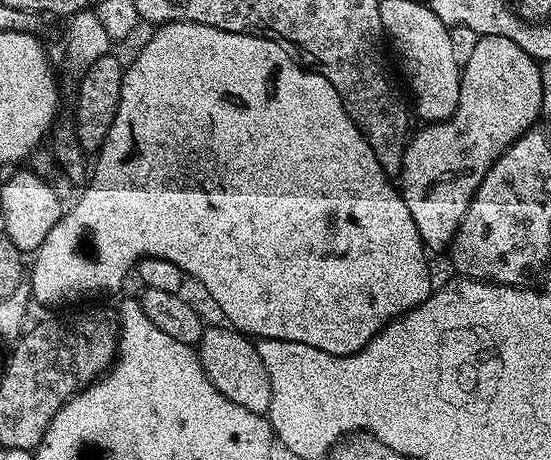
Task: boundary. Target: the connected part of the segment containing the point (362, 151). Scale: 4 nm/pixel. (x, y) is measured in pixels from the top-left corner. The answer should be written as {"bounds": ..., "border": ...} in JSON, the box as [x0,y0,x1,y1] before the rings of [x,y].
{"bounds":[28,22,432,356],"border":[[[168,22],[168,23],[165,23],[165,24],[162,24],[162,25],[159,25],[159,26],[158,26],[158,27],[157,27],[157,29],[155,29],[155,30],[158,30],[158,31],[156,31],[156,32],[155,32],[155,34],[154,34],[154,35],[152,35],[152,36],[151,36],[151,38],[150,38],[150,39],[148,39],[148,40],[147,40],[147,42],[146,42],[146,43],[144,43],[144,44],[143,44],[143,46],[142,46],[142,51],[140,51],[140,52],[139,52],[139,54],[138,54],[138,55],[136,55],[136,56],[135,56],[135,58],[134,58],[134,63],[132,63],[132,64],[131,64],[131,66],[130,66],[130,63],[129,63],[129,65],[127,65],[127,66],[126,66],[126,67],[125,67],[125,70],[124,70],[124,73],[123,73],[123,75],[122,75],[122,87],[121,87],[121,88],[120,88],[120,108],[116,108],[116,120],[112,120],[112,128],[108,128],[108,136],[107,136],[107,137],[106,137],[106,139],[105,139],[105,140],[104,140],[104,144],[103,144],[103,145],[102,145],[102,148],[101,148],[101,150],[99,150],[99,151],[98,151],[98,152],[97,152],[97,154],[96,154],[96,159],[98,159],[98,163],[96,163],[96,164],[95,164],[95,166],[94,166],[94,163],[93,163],[93,166],[92,166],[92,173],[91,173],[91,174],[90,174],[90,175],[89,175],[89,178],[88,178],[88,185],[87,185],[87,186],[86,186],[86,187],[85,187],[85,189],[83,189],[83,190],[82,190],[82,191],[81,191],[81,193],[82,193],[82,192],[83,192],[83,194],[82,194],[82,195],[80,195],[80,196],[79,196],[79,198],[78,198],[78,203],[76,203],[76,204],[75,204],[75,206],[74,206],[74,207],[72,207],[72,208],[71,208],[71,210],[70,210],[70,207],[69,207],[69,209],[67,209],[67,210],[66,210],[66,211],[65,211],[65,213],[63,213],[63,215],[62,215],[62,218],[61,218],[61,219],[60,219],[60,220],[59,220],[59,222],[58,222],[58,223],[56,223],[56,225],[55,225],[55,227],[54,227],[54,228],[52,228],[52,230],[51,230],[51,231],[50,231],[50,232],[49,232],[49,234],[48,234],[48,236],[46,236],[46,237],[45,237],[45,239],[44,239],[44,242],[43,242],[43,243],[42,243],[42,244],[40,244],[40,246],[39,246],[39,248],[38,248],[38,250],[35,250],[35,251],[34,251],[34,253],[33,253],[33,254],[32,254],[32,259],[34,259],[34,267],[32,267],[32,268],[31,268],[31,270],[30,270],[30,267],[29,267],[29,270],[28,270],[28,285],[29,285],[29,287],[30,287],[30,293],[31,293],[31,295],[32,295],[32,298],[33,298],[33,301],[34,301],[34,302],[35,302],[35,303],[37,303],[37,302],[39,302],[39,304],[40,304],[40,305],[42,305],[42,306],[66,306],[66,305],[68,305],[68,304],[69,304],[69,302],[78,302],[78,301],[80,301],[80,300],[81,300],[81,298],[90,298],[90,297],[92,297],[92,296],[93,296],[93,294],[106,294],[106,293],[108,293],[108,292],[109,292],[109,290],[118,290],[118,289],[120,289],[120,288],[121,288],[121,286],[122,286],[122,281],[124,281],[124,280],[125,280],[125,278],[126,278],[126,273],[128,273],[128,272],[129,272],[129,270],[130,270],[130,273],[131,273],[131,271],[133,271],[133,270],[134,270],[134,269],[135,269],[135,266],[136,266],[136,264],[137,264],[137,263],[139,263],[139,262],[141,262],[141,261],[143,261],[143,260],[145,260],[145,259],[147,259],[147,258],[159,258],[159,259],[160,259],[160,260],[168,260],[168,261],[169,261],[169,262],[171,262],[171,263],[172,263],[172,264],[176,264],[176,268],[180,268],[180,269],[181,269],[181,270],[182,270],[182,272],[183,272],[183,275],[186,275],[186,276],[189,276],[189,277],[190,277],[190,274],[191,274],[191,276],[192,276],[192,277],[194,277],[194,278],[195,278],[195,280],[196,280],[196,281],[198,281],[198,282],[199,282],[199,284],[200,284],[200,285],[202,285],[202,286],[203,286],[203,288],[204,288],[204,289],[206,289],[206,294],[207,294],[207,296],[208,296],[208,297],[210,297],[210,298],[211,298],[211,300],[212,300],[212,301],[214,301],[214,302],[215,302],[215,304],[216,304],[216,305],[218,305],[218,310],[219,310],[219,312],[220,312],[220,313],[222,313],[222,314],[223,314],[223,316],[224,316],[224,317],[226,317],[226,318],[227,318],[227,319],[226,319],[226,318],[223,318],[223,319],[225,319],[225,321],[226,321],[226,322],[227,322],[227,323],[229,323],[229,325],[230,325],[230,326],[231,326],[231,327],[233,327],[233,329],[235,329],[235,330],[239,330],[239,332],[240,332],[240,333],[241,333],[241,334],[245,334],[245,335],[247,335],[247,336],[249,336],[249,337],[250,337],[250,338],[251,338],[251,339],[254,339],[254,340],[261,340],[261,339],[263,339],[263,338],[271,338],[271,339],[272,339],[272,340],[292,340],[292,341],[293,341],[293,342],[295,342],[295,343],[296,343],[296,344],[312,344],[312,348],[320,348],[320,352],[328,352],[328,353],[329,353],[329,354],[335,354],[335,355],[336,355],[336,356],[348,356],[348,355],[349,355],[349,354],[358,354],[358,353],[359,353],[359,352],[360,352],[360,351],[361,351],[361,350],[362,350],[362,349],[364,349],[364,348],[365,348],[365,346],[367,346],[367,345],[368,345],[368,344],[369,344],[369,343],[370,343],[370,341],[372,341],[372,340],[373,340],[373,338],[374,338],[374,337],[376,337],[376,335],[378,335],[378,333],[379,333],[379,332],[381,332],[381,331],[382,331],[382,329],[384,329],[384,327],[386,327],[386,326],[387,326],[387,325],[388,325],[388,324],[389,324],[389,323],[390,323],[390,322],[392,322],[392,321],[394,321],[394,319],[396,319],[396,318],[399,318],[399,316],[400,316],[400,315],[401,315],[401,314],[406,314],[406,313],[408,313],[408,312],[409,312],[409,310],[411,310],[411,309],[412,309],[412,308],[416,308],[416,307],[417,307],[417,306],[418,306],[418,305],[419,305],[419,304],[420,304],[420,303],[421,303],[421,302],[422,302],[422,301],[423,301],[423,300],[425,300],[425,299],[426,299],[426,298],[427,298],[427,297],[428,297],[428,295],[430,295],[430,293],[432,293],[432,285],[431,285],[431,286],[430,286],[430,266],[429,266],[429,264],[428,264],[428,263],[426,263],[426,257],[428,257],[428,251],[427,251],[427,249],[426,249],[426,246],[425,246],[425,244],[424,244],[424,243],[423,243],[423,242],[422,242],[422,241],[421,241],[421,240],[420,240],[420,232],[416,232],[416,224],[415,224],[415,223],[414,223],[414,222],[413,222],[413,220],[412,220],[412,212],[408,212],[408,204],[404,204],[404,200],[403,200],[403,199],[402,199],[402,192],[401,192],[401,189],[399,189],[399,187],[398,187],[398,186],[397,186],[397,185],[395,185],[395,183],[394,183],[394,186],[393,186],[393,184],[392,184],[392,183],[390,183],[390,182],[393,182],[393,181],[391,181],[391,179],[390,179],[390,178],[389,178],[389,177],[388,177],[388,175],[387,175],[387,174],[385,174],[385,172],[383,172],[383,171],[382,171],[382,169],[381,169],[381,168],[380,168],[380,160],[376,160],[376,155],[375,155],[375,154],[374,154],[374,153],[372,153],[372,148],[368,148],[368,140],[364,140],[364,136],[363,136],[363,135],[362,135],[362,133],[361,133],[361,132],[360,132],[360,128],[356,128],[356,124],[355,124],[355,123],[354,123],[354,121],[353,121],[353,120],[352,120],[352,116],[348,116],[348,112],[347,112],[347,111],[346,111],[346,109],[345,109],[345,108],[344,108],[344,104],[343,104],[343,103],[342,103],[342,101],[341,101],[341,100],[340,100],[340,96],[339,96],[339,95],[338,95],[338,93],[337,93],[337,92],[336,92],[336,88],[332,88],[332,84],[328,84],[328,80],[327,80],[327,79],[326,79],[326,78],[325,78],[325,76],[323,76],[323,75],[322,75],[322,74],[320,74],[320,73],[317,73],[317,72],[315,72],[315,71],[314,71],[314,70],[313,70],[313,69],[310,69],[310,68],[305,68],[305,69],[306,69],[306,70],[301,70],[301,68],[300,68],[300,67],[298,67],[298,66],[297,66],[297,64],[296,64],[296,63],[294,63],[294,58],[295,58],[295,55],[294,55],[294,54],[293,54],[293,53],[291,53],[291,51],[290,51],[290,50],[289,50],[289,49],[287,49],[287,47],[286,47],[286,46],[285,46],[285,45],[283,45],[283,43],[281,43],[281,42],[275,42],[275,41],[274,41],[274,39],[273,39],[273,38],[261,38],[261,37],[260,37],[260,36],[259,36],[259,34],[237,34],[237,33],[236,33],[236,32],[228,32],[228,31],[227,31],[227,30],[221,30],[221,29],[220,29],[220,28],[212,28],[212,27],[211,27],[211,26],[209,26],[209,25],[208,25],[208,24],[196,24],[196,23],[195,23],[195,22]]]}

